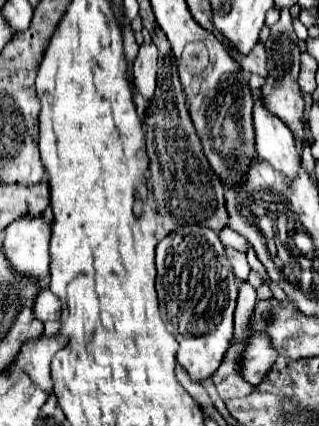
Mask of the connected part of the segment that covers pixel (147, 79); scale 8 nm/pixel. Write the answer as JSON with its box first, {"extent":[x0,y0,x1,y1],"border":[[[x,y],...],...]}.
{"extent":[135,43,157,101],"border":[[[153,43],[141,45],[135,59],[135,87],[149,101],[157,81],[157,47]]]}

